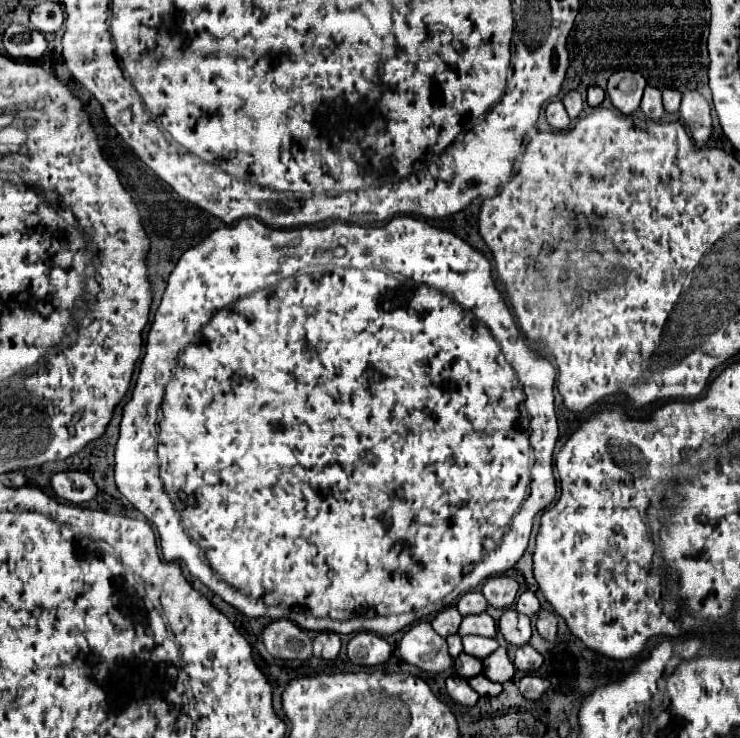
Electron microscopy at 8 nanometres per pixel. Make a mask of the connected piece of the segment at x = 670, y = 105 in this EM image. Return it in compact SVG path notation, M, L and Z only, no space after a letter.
M666 89L666 91L662 93L662 99L664 99L664 109L666 109L668 113L676 113L676 111L680 109L680 99L682 99L682 95L680 95L678 91Z

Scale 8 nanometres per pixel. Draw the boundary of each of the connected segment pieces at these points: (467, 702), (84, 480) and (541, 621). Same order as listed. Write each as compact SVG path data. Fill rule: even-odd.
M450 675L446 679L446 691L458 705L474 707L478 703L478 693L468 685L466 679L460 679L460 675Z
M82 471L56 473L52 477L52 487L54 487L58 497L62 497L62 499L74 503L74 505L88 503L98 493L96 483L86 473L82 473Z
M540 611L538 619L536 619L536 629L542 635L542 639L554 641L556 639L556 631L558 631L556 615L552 611Z

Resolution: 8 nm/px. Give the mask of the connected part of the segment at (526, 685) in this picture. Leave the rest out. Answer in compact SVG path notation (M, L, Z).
M524 675L524 677L520 679L518 687L520 687L520 693L522 693L526 699L538 701L538 699L548 691L550 683L548 683L548 679L542 679L542 677L538 677L538 675Z

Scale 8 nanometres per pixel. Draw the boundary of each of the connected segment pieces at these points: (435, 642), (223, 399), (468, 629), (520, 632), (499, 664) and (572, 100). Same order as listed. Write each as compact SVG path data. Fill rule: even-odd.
M428 621L414 623L404 635L398 645L400 657L420 667L422 671L444 671L452 665L452 657L446 649L446 639L440 637Z
M402 215L402 217L394 217L390 223L386 223L384 227L378 227L378 229L364 229L364 227L358 227L358 225L342 225L342 223L334 223L330 227L324 227L324 229L318 229L318 227L296 227L296 229L274 229L274 227L268 227L264 223L260 223L258 219L240 219L236 225L232 227L220 227L216 229L214 233L210 233L204 241L200 241L198 245L190 247L188 251L184 251L184 255L180 257L180 261L176 263L174 271L170 273L170 279L168 279L168 287L164 291L164 297L162 297L162 303L156 311L156 317L154 317L154 323L150 327L150 333L148 333L148 341L146 341L146 355L140 363L140 375L138 375L138 381L136 381L136 387L132 391L132 399L124 405L124 415L122 415L122 423L120 423L120 437L118 437L118 443L115 446L115 465L114 465L114 479L118 491L140 511L146 515L146 519L156 525L158 529L158 535L160 535L160 545L162 545L162 555L166 561L178 561L182 565L186 565L188 573L194 577L194 579L200 579L208 589L212 589L220 599L228 601L230 605L234 605L240 613L248 615L248 617L268 617L268 619L294 619L294 623L298 623L296 619L298 617L304 617L300 619L300 627L302 629L324 629L324 631L336 631L340 635L350 635L352 633L360 633L362 631L371 631L382 635L384 637L390 637L394 633L403 630L404 628L412 625L421 617L436 613L433 610L439 611L440 609L450 605L452 601L458 599L460 593L466 593L466 591L472 591L476 589L480 583L488 579L491 576L506 573L508 569L512 569L516 565L516 561L522 557L522 553L526 551L528 547L528 537L530 537L530 531L532 531L532 523L534 523L534 517L536 513L540 513L542 509L546 509L554 497L556 497L556 481L554 481L554 475L552 475L552 453L554 453L554 445L558 439L558 418L554 413L554 393L552 393L552 387L554 387L554 379L556 379L556 369L552 367L552 363L548 361L548 357L544 357L538 349L530 347L526 337L522 337L522 333L518 331L516 323L514 323L514 317L502 297L502 293L498 291L494 279L492 279L492 265L490 261L486 259L486 255L474 247L470 247L466 241L462 241L460 237L456 237L454 233L450 231L442 231L442 229L436 229L432 225L428 225L426 221L420 221L420 219L414 219L414 217L408 217L408 215ZM346 237L350 243L352 243L352 257L354 257L354 267L376 267L376 269L344 269L344 267L310 267L310 269L304 269L301 271L301 267L306 267L308 263L324 263L324 255L316 255L318 251L332 251L334 247L340 245L340 239ZM390 273L402 273L404 277L410 277L414 281L420 281L420 283L412 283L410 279L404 279L402 275L390 275ZM268 275L284 275L286 279L280 279L276 285L268 287ZM424 367L430 367L434 369L434 373L426 373ZM234 557L240 557L240 561L244 561L244 571L238 571L236 575L230 577L230 573L234 571Z
M488 613L468 615L462 619L460 635L482 635L482 637L496 637L496 623Z
M506 609L498 621L498 629L502 633L502 637L520 647L520 645L526 645L530 641L530 635L532 635L532 627L530 627L530 619L520 615L518 611L514 609Z
M498 647L494 653L490 653L484 661L484 671L482 675L488 677L490 681L496 683L506 683L514 675L514 665L508 655L508 647Z
M576 91L568 93L568 95L562 99L562 103L564 103L564 107L566 107L570 119L576 119L576 117L580 115L580 111L582 111L582 105L584 105L580 93L576 93Z

